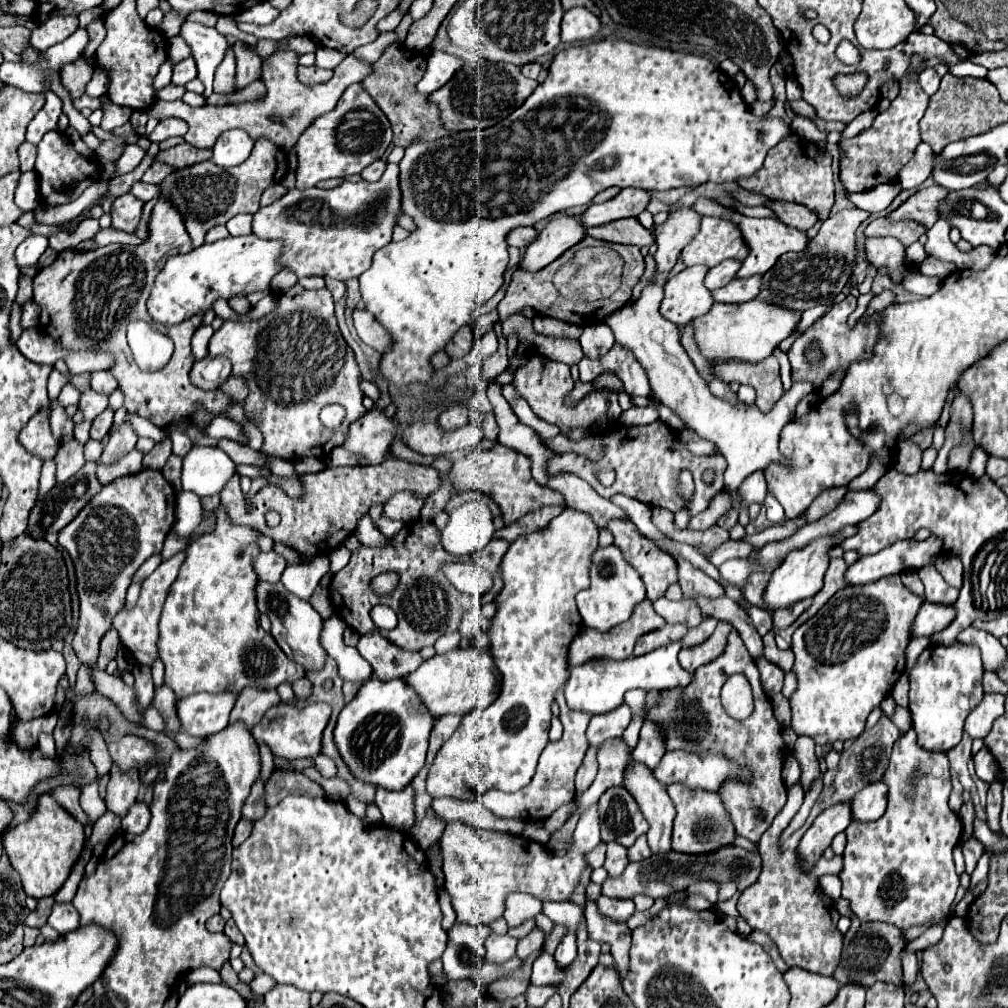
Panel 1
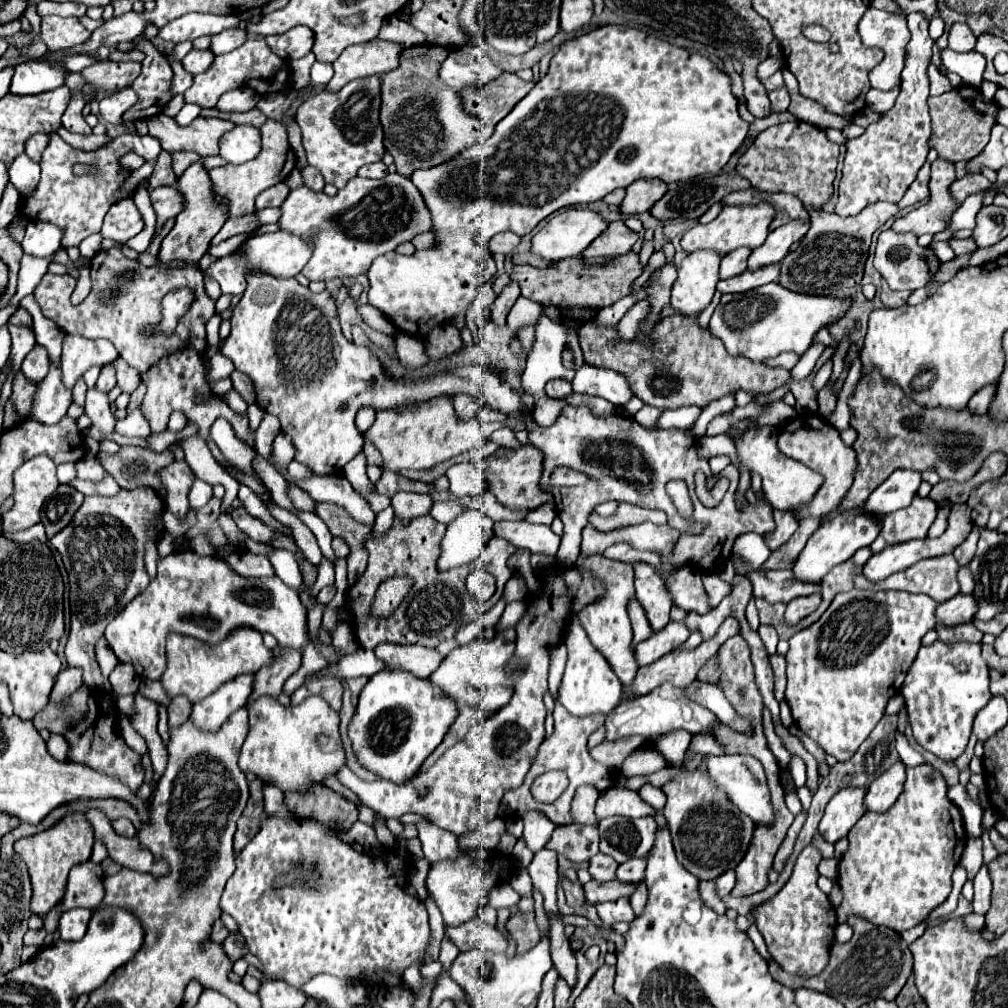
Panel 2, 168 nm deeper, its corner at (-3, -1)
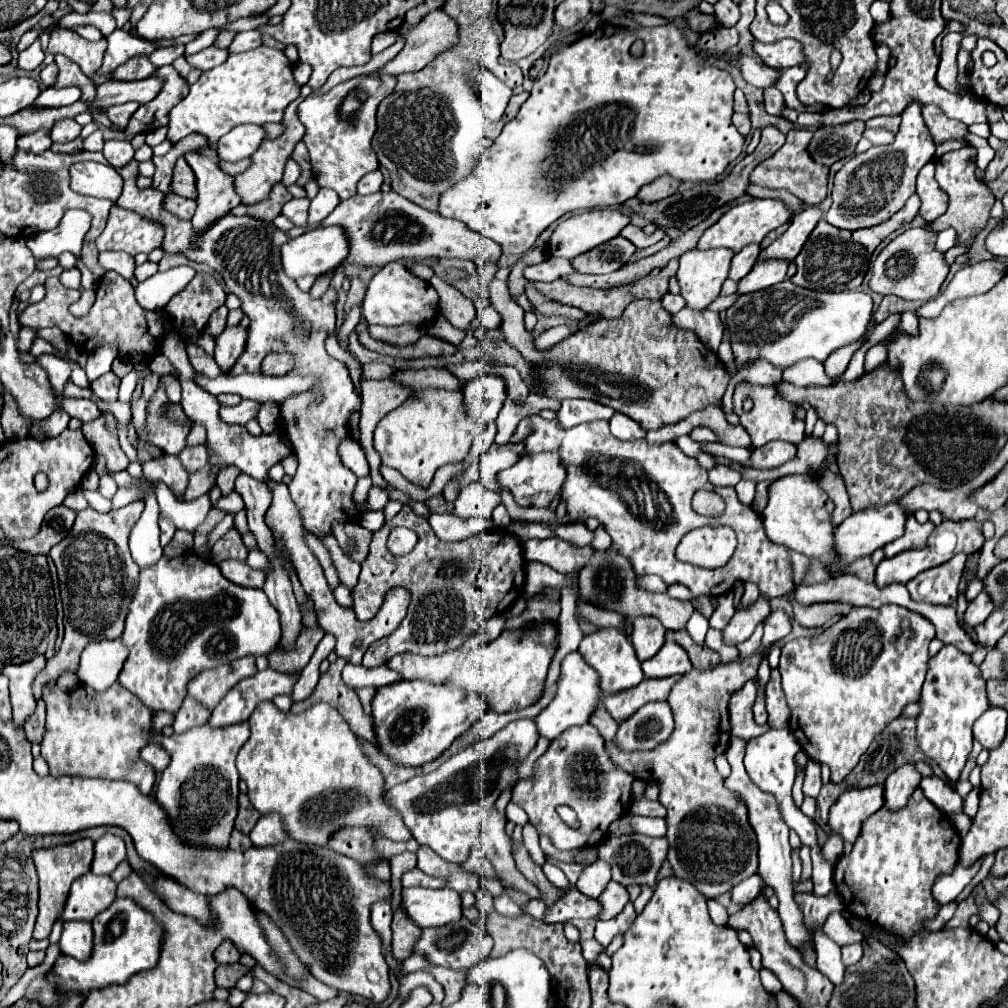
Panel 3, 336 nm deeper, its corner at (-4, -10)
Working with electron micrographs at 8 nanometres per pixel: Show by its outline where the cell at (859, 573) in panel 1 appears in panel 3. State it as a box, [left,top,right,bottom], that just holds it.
[876,519,984,587]

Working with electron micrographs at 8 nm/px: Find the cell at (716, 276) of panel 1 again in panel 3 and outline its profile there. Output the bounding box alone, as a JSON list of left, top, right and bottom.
[728,243,760,281]

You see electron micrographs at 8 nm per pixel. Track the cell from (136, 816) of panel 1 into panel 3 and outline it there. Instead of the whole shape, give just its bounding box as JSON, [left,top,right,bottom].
[92,835,126,875]

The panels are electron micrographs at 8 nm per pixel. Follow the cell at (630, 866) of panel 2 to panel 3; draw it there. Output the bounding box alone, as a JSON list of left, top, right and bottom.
[596,881,628,921]

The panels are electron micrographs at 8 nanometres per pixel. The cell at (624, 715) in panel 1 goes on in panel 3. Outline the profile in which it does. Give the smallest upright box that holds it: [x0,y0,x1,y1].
[616,701,674,751]

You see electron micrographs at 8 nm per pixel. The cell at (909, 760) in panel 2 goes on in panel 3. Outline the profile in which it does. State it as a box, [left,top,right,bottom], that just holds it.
[920,777,962,813]

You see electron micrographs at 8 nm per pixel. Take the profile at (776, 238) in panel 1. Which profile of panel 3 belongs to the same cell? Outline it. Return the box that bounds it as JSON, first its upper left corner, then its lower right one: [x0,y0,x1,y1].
[760,207,824,259]

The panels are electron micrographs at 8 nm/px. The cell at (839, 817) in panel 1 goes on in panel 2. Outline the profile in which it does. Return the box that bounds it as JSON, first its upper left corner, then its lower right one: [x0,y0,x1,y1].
[819,788,865,844]

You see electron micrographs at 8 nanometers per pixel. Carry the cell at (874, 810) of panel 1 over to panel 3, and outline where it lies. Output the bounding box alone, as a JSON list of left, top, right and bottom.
[884,763,922,809]

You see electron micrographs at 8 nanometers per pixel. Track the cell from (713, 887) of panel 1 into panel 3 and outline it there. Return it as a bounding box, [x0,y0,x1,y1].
[732,875,764,905]

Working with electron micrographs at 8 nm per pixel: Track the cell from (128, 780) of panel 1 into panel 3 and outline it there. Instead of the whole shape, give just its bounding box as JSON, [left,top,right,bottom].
[40,683,156,795]

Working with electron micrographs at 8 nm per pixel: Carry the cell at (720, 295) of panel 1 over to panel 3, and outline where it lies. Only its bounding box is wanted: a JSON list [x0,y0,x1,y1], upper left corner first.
[738,259,790,293]

